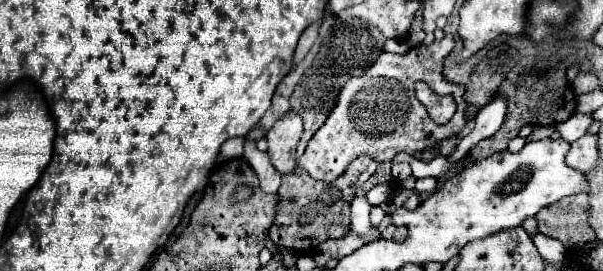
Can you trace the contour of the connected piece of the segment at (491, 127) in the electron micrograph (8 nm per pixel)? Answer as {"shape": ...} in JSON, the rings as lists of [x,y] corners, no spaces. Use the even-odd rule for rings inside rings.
{"shape":[[[495,95],[485,107],[481,107],[475,117],[475,129],[467,137],[463,137],[455,151],[448,156],[452,166],[463,159],[469,153],[469,149],[477,145],[481,139],[491,137],[501,127],[505,113],[507,113],[507,99],[499,95]]]}

